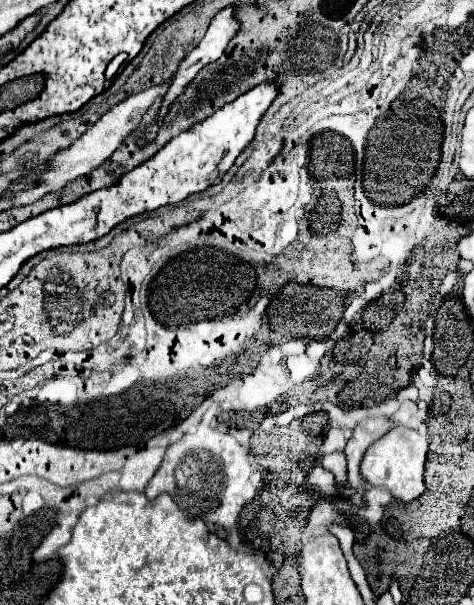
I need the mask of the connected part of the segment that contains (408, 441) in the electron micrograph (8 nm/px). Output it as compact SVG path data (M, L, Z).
M395 426L391 432L387 432L385 436L375 440L367 448L367 452L363 454L361 466L359 466L361 476L365 480L387 480L387 486L389 486L393 498L397 498L401 502L411 502L425 492L423 464L425 464L425 456L427 456L427 446L429 446L427 436L421 436L419 432L405 428L405 426Z

